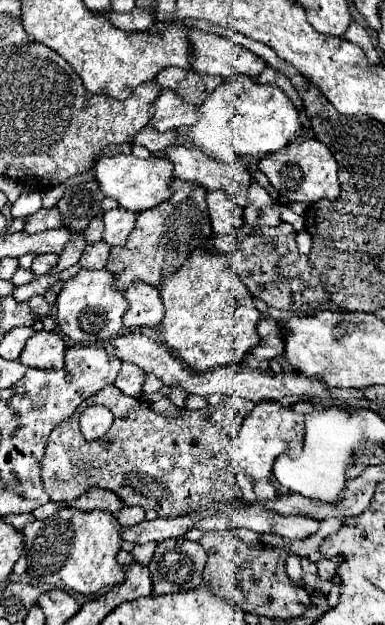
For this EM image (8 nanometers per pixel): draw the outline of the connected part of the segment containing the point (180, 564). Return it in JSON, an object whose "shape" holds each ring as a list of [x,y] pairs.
{"shape":[[[170,538],[158,542],[152,562],[148,564],[154,594],[186,592],[202,584],[206,552],[198,542],[186,538]]]}

